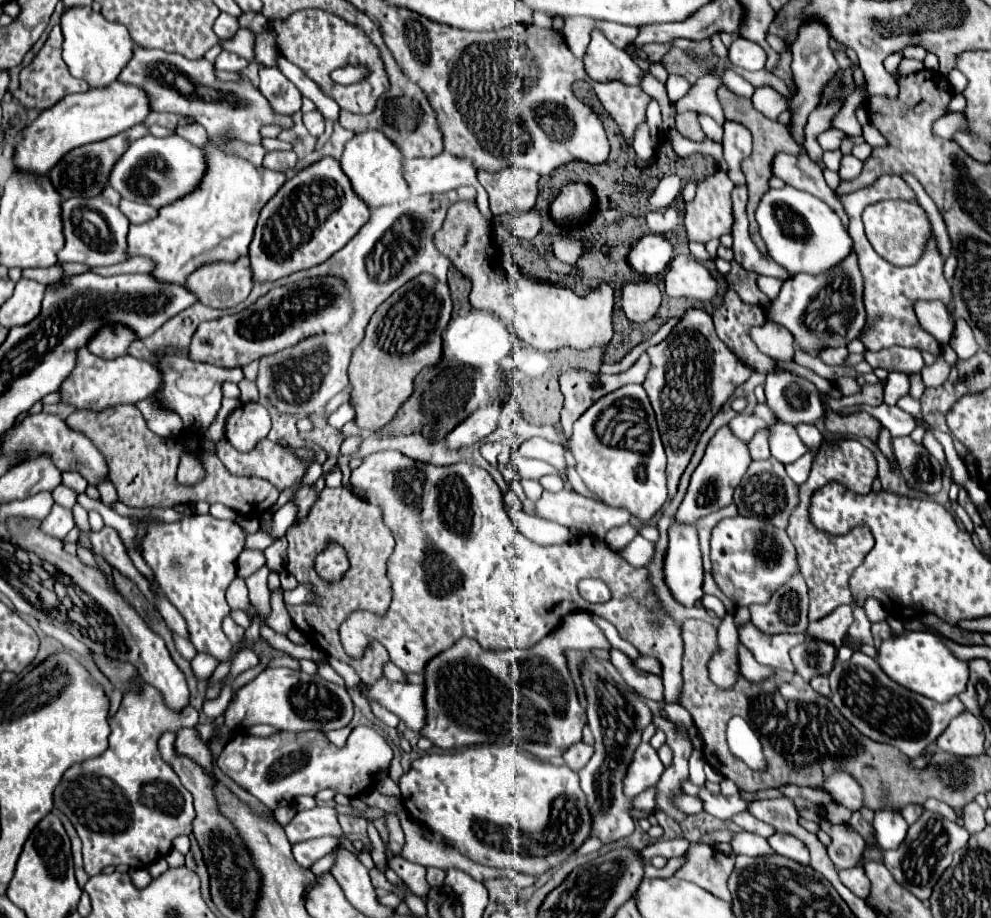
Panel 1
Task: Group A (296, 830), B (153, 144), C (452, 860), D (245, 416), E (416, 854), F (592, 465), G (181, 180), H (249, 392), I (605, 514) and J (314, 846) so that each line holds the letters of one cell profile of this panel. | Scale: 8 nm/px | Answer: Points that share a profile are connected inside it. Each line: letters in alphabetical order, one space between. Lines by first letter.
A
B G
C E
D
F
H
I
J

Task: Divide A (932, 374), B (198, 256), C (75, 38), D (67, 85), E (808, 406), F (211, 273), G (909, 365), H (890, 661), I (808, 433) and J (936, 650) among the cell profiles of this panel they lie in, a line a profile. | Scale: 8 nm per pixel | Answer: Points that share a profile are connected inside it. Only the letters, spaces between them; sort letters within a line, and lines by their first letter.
A
B
C
D
E
F
G
H J
I

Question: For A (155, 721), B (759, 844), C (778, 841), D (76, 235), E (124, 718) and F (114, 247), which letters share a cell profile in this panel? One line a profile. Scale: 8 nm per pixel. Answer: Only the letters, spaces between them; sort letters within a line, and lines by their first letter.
A E
B
C
D F

